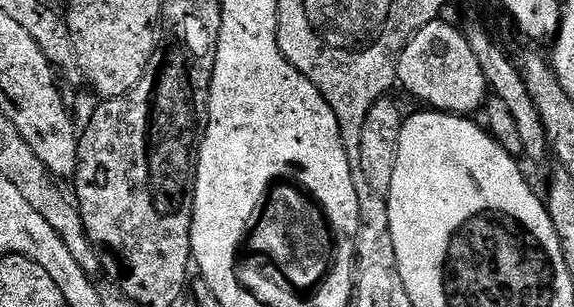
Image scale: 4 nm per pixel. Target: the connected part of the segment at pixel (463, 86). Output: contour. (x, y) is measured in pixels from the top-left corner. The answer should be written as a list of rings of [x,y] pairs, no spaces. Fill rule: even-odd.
[[[445,19],[427,23],[427,27],[403,47],[397,60],[397,79],[400,88],[405,88],[415,100],[422,101],[425,104],[422,106],[438,113],[473,115],[476,109],[478,112],[484,106],[490,92],[475,54],[467,47],[464,32],[448,25]]]

